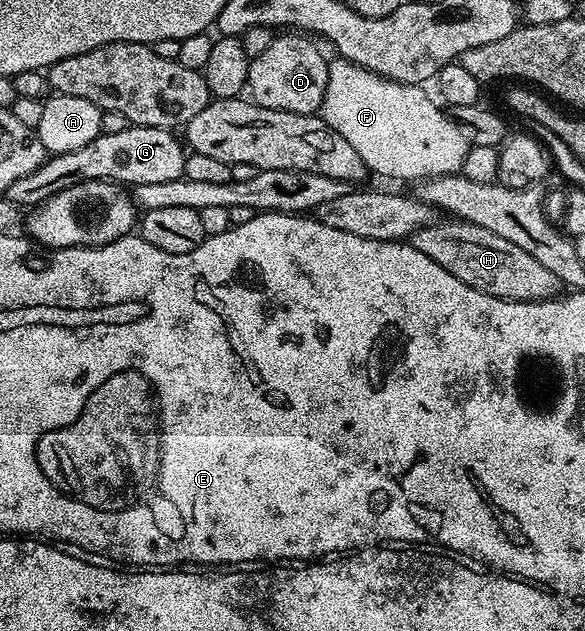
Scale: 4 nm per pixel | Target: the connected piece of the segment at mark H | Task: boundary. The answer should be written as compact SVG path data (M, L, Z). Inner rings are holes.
M447 218L444 224L436 222L430 224L428 228L417 230L410 236L409 243L417 250L421 250L421 254L433 258L433 262L437 262L437 266L441 266L441 270L449 270L449 274L453 274L453 278L461 278L461 282L490 296L496 296L502 300L546 300L560 295L561 285L557 274L545 270L545 266L541 266L541 262L537 262L537 258L533 258L533 254L525 254L525 250L521 250L521 246L515 245L514 242L508 242L505 238L493 234L493 230L485 230L476 224L466 224L464 220Z

